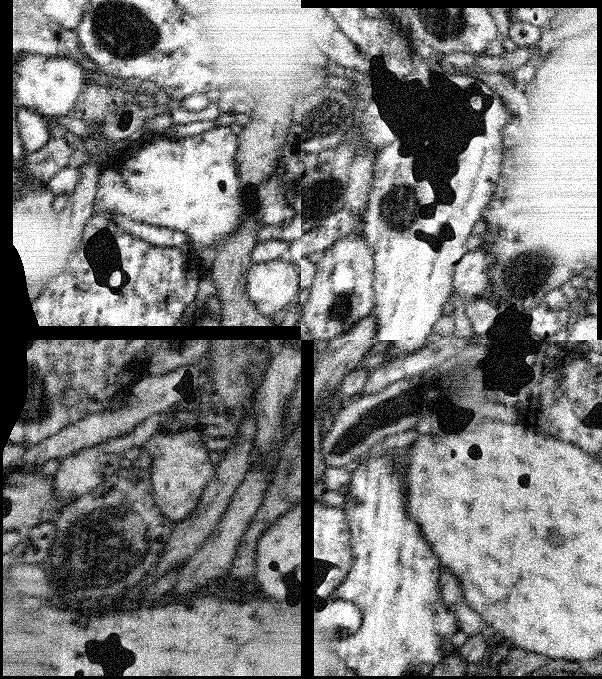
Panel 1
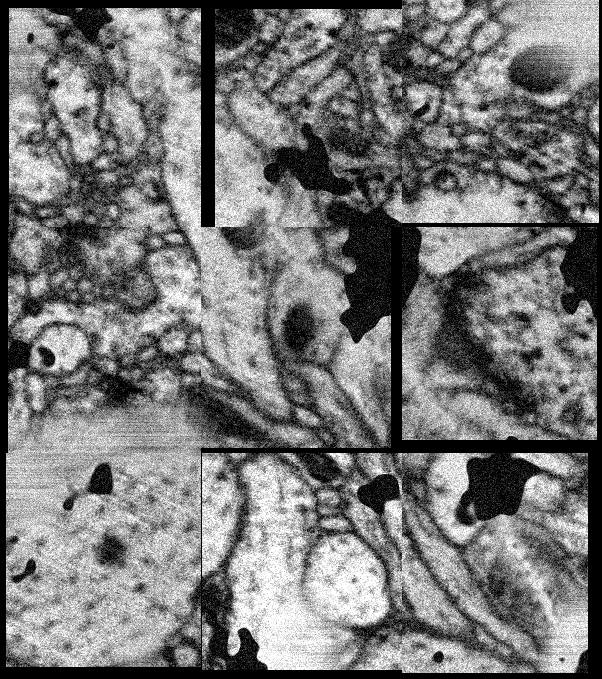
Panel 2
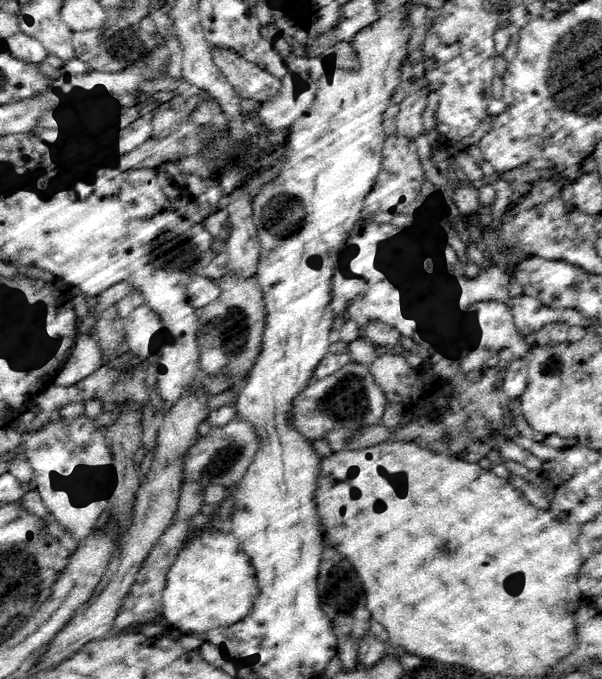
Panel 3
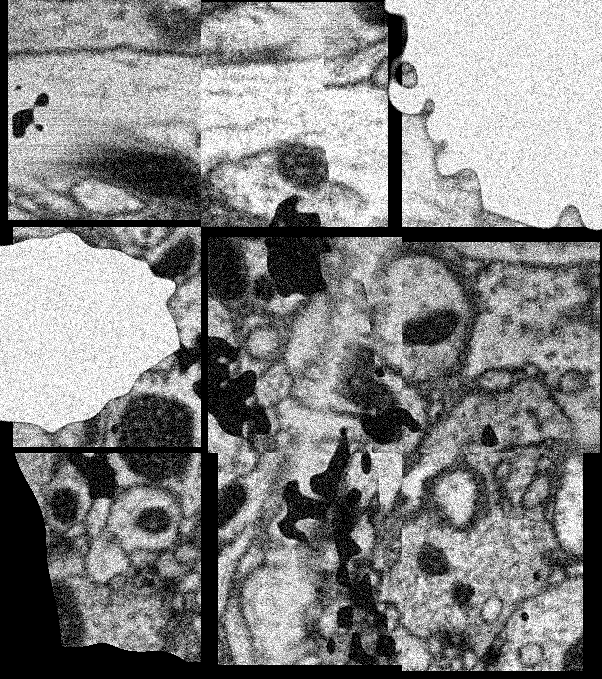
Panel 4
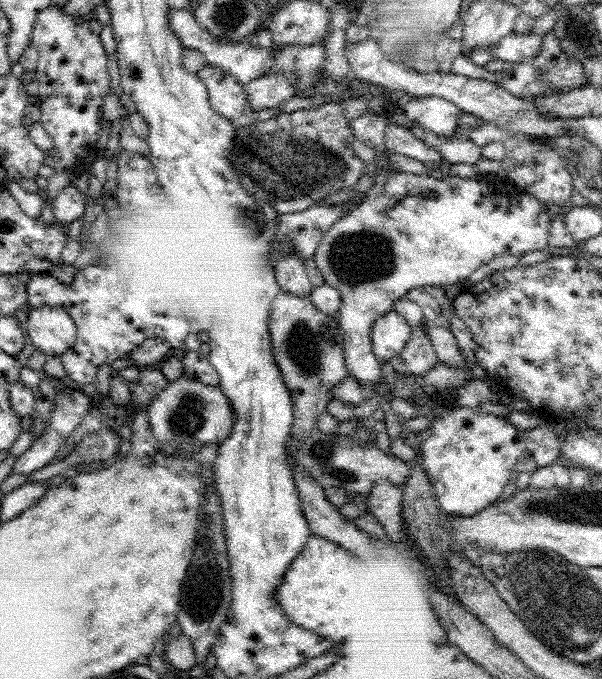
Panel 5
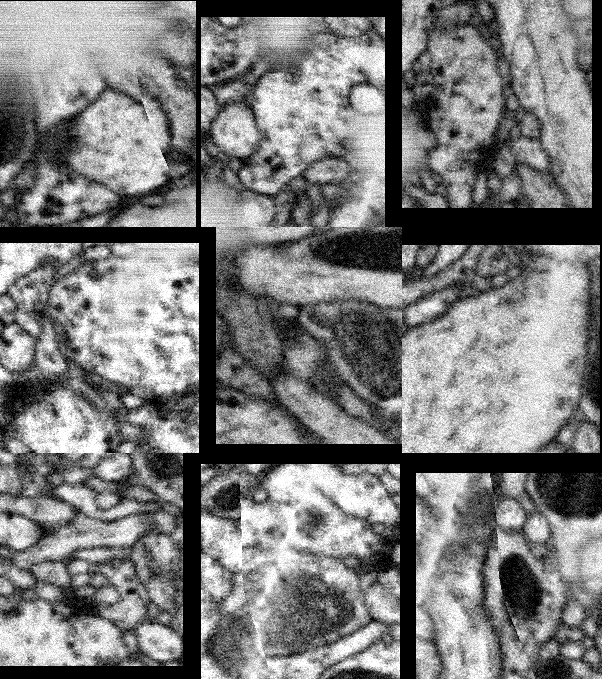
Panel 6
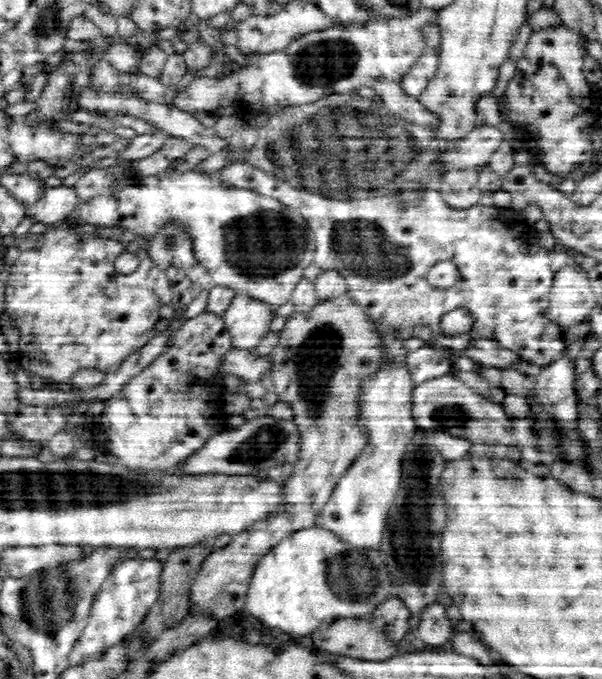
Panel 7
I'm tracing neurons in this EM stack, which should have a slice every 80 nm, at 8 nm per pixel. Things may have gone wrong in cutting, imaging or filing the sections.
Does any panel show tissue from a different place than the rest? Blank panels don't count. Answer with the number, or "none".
4

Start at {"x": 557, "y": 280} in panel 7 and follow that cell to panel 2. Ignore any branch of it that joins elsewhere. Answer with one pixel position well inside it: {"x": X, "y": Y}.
{"x": 60, "y": 350}

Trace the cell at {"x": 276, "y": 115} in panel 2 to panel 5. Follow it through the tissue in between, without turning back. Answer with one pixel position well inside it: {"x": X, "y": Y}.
{"x": 226, "y": 96}

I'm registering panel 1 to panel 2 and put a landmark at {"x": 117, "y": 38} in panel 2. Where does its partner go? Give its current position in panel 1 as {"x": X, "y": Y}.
{"x": 558, "y": 20}

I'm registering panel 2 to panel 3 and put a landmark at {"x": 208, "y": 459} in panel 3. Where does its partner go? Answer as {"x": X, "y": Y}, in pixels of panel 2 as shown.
{"x": 339, "y": 459}

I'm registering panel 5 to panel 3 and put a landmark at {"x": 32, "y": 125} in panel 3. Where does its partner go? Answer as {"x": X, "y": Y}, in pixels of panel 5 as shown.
{"x": 499, "y": 124}

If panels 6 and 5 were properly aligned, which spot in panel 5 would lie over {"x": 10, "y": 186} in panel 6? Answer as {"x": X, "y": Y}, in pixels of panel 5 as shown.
{"x": 210, "y": 636}

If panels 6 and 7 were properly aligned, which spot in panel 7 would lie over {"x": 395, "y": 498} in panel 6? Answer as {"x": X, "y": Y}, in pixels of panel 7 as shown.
{"x": 230, "y": 40}

